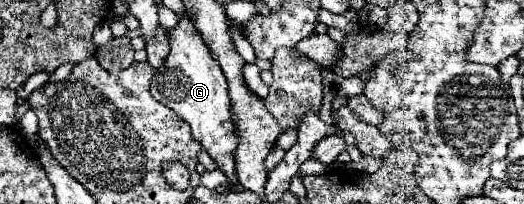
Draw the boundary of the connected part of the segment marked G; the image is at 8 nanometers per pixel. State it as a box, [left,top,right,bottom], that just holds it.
[151,18,237,184]

